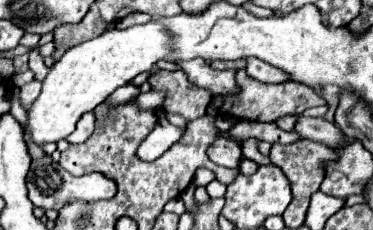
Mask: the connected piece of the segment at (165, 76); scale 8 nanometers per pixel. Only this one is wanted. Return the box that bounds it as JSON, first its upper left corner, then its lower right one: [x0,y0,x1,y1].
[148,70,212,122]

